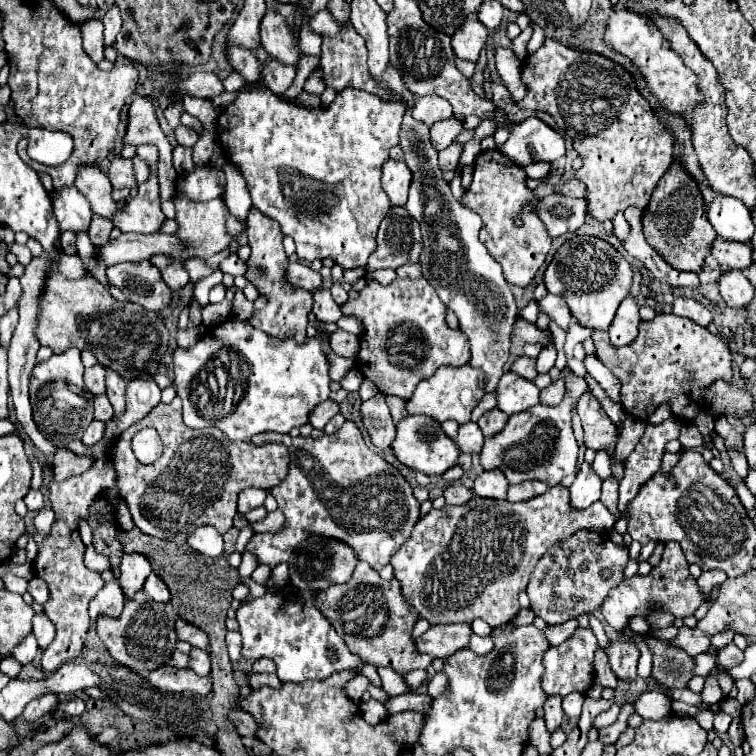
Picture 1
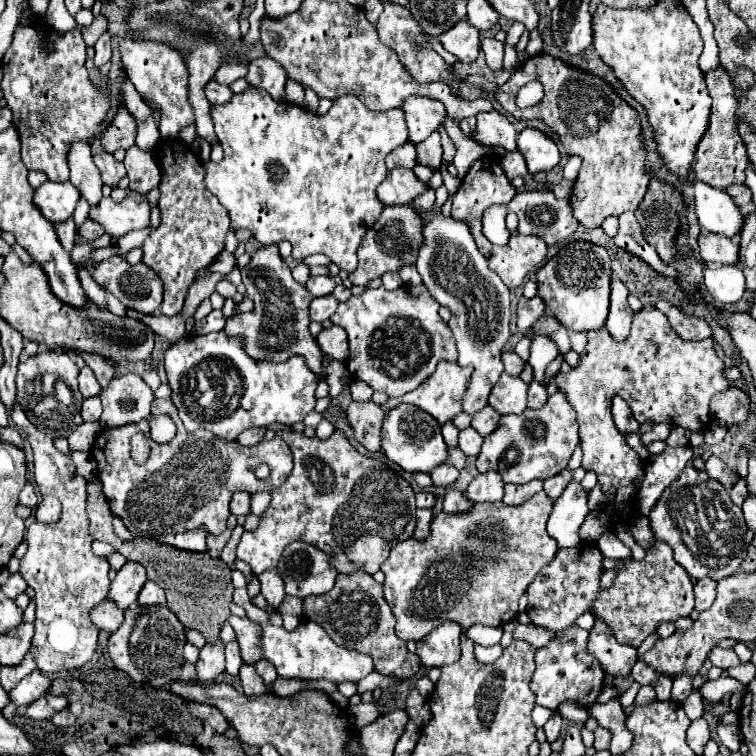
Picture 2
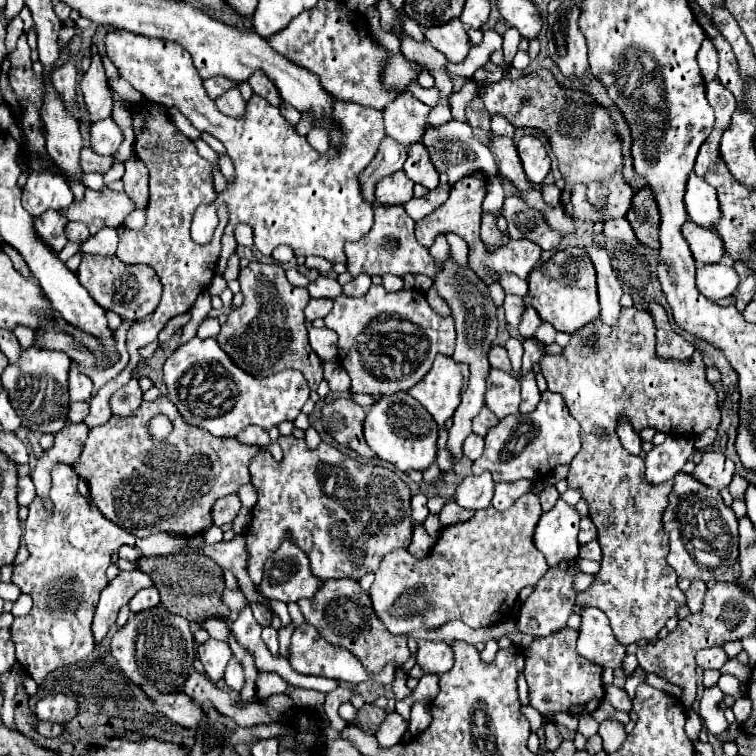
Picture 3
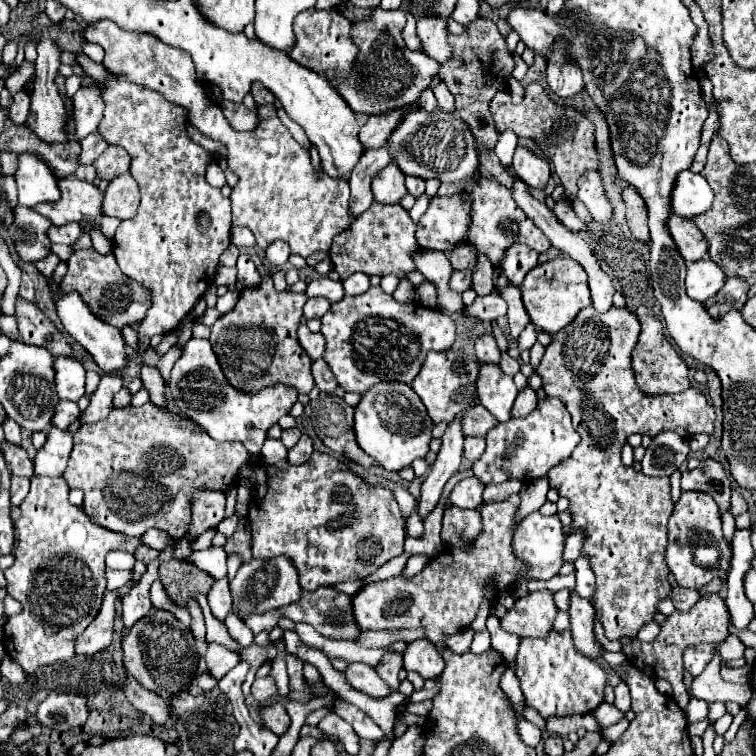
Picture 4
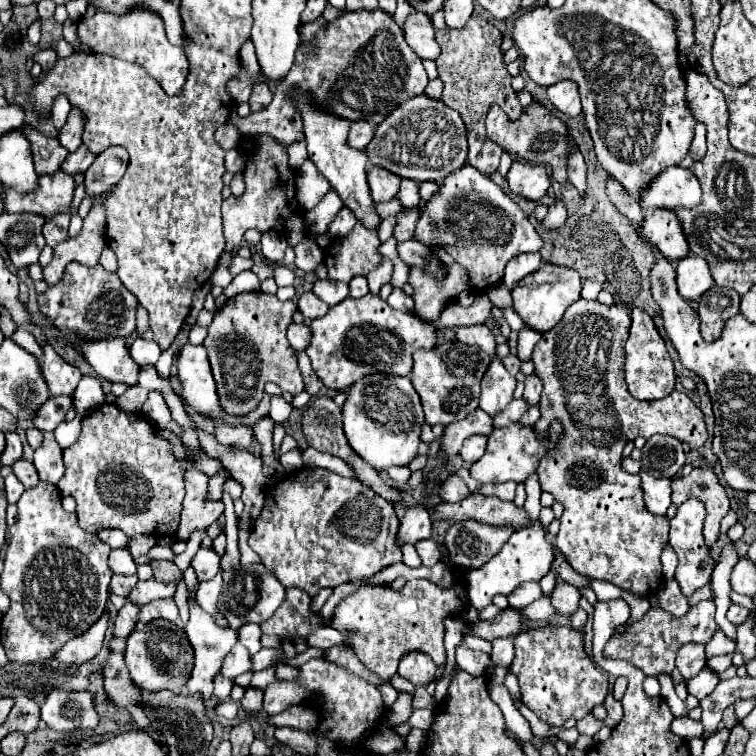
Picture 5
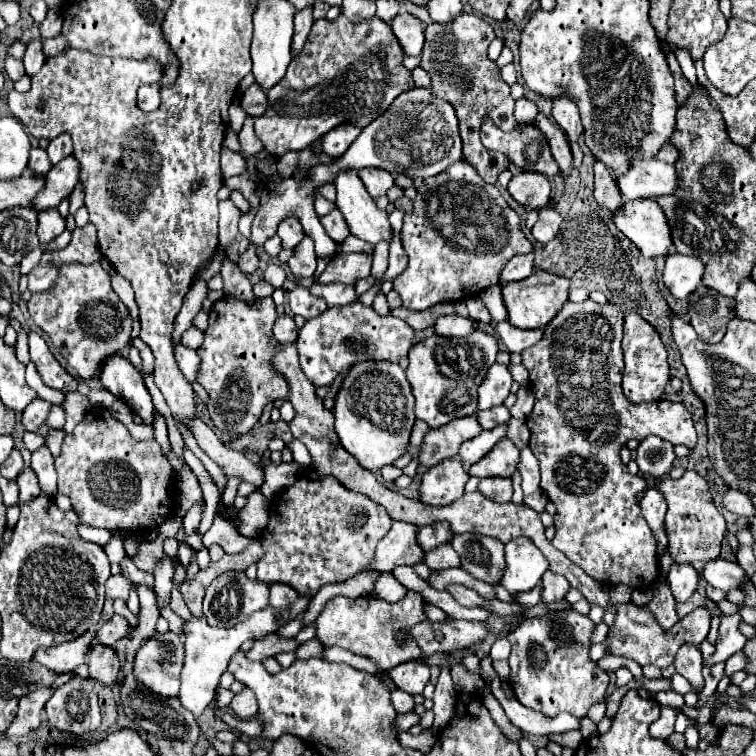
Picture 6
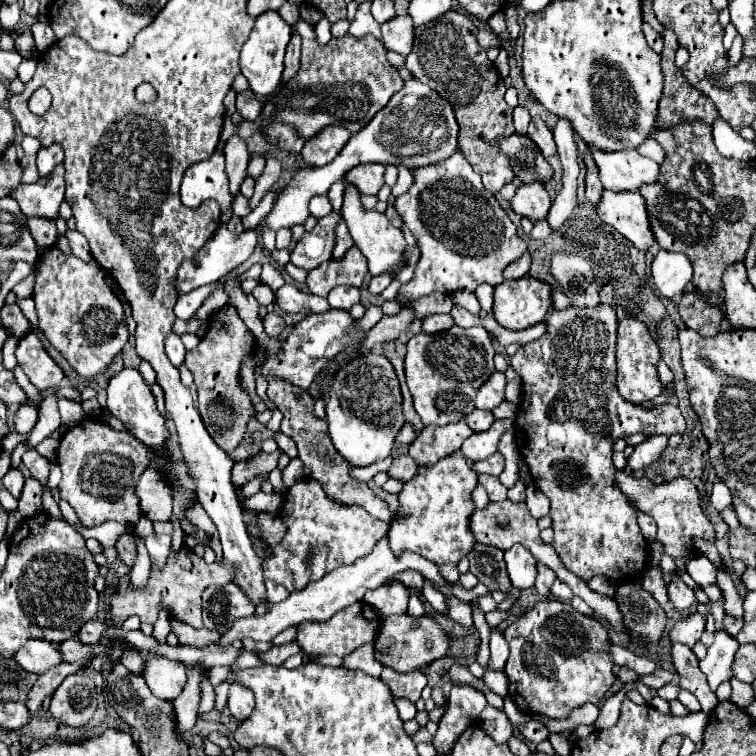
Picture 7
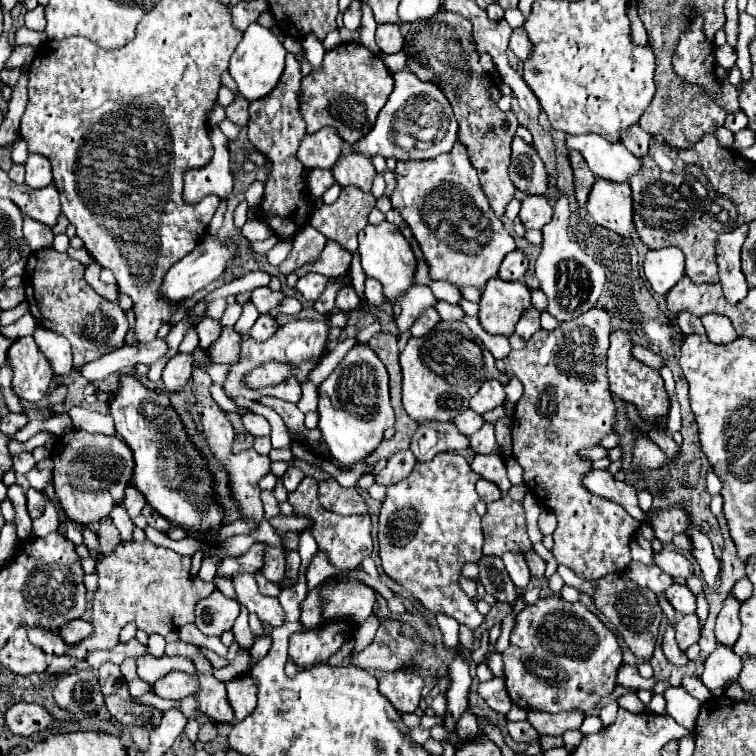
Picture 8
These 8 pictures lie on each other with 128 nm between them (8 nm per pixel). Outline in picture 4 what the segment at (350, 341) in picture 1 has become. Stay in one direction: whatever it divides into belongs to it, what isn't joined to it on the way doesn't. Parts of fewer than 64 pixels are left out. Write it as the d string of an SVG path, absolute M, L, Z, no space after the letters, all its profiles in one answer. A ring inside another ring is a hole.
M306 324L298 326L298 344L304 348L304 352L314 360L314 358L322 358L324 352L324 336L320 332L310 332Z

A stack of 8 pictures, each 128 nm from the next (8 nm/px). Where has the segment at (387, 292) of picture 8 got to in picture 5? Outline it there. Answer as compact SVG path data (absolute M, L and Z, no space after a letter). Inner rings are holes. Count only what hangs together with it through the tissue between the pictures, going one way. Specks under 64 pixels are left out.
M300 92L300 110L302 110L302 120L304 120L308 158L316 164L316 168L322 172L322 176L338 192L338 196L342 198L344 206L354 212L356 220L360 224L364 224L366 228L376 228L378 230L382 220L374 210L374 202L370 198L370 188L368 188L368 182L366 182L368 156L362 150L354 150L354 148L350 148L346 144L350 122L342 120L338 116L332 116L328 112L322 112L318 108L312 108L310 100L302 92Z

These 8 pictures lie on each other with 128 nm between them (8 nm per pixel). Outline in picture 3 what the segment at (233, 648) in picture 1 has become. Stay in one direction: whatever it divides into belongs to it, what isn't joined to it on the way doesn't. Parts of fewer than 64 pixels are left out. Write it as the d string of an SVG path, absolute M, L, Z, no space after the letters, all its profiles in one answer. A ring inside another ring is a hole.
M232 658L228 662L228 668L226 668L226 674L224 674L224 682L228 684L228 688L232 688L234 692L240 692L242 686L244 686L244 672L242 672L242 666L236 658Z

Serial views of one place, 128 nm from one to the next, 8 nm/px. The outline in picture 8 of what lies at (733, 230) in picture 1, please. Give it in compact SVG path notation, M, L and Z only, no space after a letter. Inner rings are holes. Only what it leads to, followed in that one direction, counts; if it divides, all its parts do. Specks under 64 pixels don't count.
M580 134L566 136L566 148L578 150L588 168L598 178L628 182L628 176L640 170L640 158L628 152L622 144L612 144L596 134Z

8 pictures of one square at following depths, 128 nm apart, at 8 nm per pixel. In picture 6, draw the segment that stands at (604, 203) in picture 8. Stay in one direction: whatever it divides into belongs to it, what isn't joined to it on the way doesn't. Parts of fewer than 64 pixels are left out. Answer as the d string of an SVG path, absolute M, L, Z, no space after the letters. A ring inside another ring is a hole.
M628 200L612 214L612 222L648 258L666 256L672 250L670 228L656 200Z

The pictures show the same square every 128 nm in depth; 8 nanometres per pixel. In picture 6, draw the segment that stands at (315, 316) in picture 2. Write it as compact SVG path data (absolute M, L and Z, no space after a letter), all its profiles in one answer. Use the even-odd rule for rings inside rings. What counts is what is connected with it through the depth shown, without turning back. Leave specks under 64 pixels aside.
M294 286L288 292L288 306L292 310L292 314L298 314L302 318L314 318L320 316L328 306L324 304L324 300L320 300L318 296L312 296L308 292L308 288L304 286Z

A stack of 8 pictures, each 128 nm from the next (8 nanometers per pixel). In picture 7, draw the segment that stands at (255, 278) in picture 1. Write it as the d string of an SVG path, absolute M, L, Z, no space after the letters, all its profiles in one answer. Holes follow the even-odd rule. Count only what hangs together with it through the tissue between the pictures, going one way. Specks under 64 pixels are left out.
M224 306L222 310L218 310L210 316L206 336L200 340L200 344L194 350L186 352L186 360L184 360L184 364L188 366L188 370L194 376L196 394L198 394L198 410L204 420L204 426L208 428L208 432L216 440L216 444L228 454L242 440L242 436L246 432L246 422L254 414L250 398L238 386L240 362L244 356L250 356L252 350L254 350L252 332L240 320L234 306Z

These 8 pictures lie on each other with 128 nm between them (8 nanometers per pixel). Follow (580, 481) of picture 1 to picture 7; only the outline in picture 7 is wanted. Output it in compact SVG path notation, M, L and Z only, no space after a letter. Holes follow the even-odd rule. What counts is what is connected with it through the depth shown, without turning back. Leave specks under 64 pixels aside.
M516 544L504 552L504 560L508 566L508 574L514 588L532 588L536 580L536 560L534 556L522 546Z

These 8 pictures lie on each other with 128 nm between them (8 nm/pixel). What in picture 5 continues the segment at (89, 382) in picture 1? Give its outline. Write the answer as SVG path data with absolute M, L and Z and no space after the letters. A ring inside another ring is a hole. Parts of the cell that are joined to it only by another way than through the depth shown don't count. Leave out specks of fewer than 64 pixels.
M50 344L42 346L44 360L42 360L42 374L48 384L48 390L52 396L58 394L74 394L82 374L78 368L66 364Z

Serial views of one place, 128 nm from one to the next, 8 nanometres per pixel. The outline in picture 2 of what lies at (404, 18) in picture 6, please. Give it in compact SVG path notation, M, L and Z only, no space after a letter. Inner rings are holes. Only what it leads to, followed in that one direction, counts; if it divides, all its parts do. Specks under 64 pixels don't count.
M460 20L458 24L454 24L448 32L440 34L438 40L464 64L472 64L480 52L480 32L470 26L468 20Z

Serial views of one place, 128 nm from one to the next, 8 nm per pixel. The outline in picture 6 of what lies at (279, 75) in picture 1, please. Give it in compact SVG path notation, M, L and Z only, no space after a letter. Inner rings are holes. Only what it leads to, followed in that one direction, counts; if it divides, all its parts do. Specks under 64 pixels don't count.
M252 84L248 90L244 90L242 98L240 98L240 106L244 108L244 112L248 116L262 116L266 112L268 100L266 100L266 92L258 88L258 84Z

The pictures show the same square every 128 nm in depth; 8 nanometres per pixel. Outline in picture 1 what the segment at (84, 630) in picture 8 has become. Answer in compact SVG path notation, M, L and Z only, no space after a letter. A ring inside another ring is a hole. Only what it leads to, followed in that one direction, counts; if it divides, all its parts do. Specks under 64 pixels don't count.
M150 574L148 576L148 580L146 580L146 584L144 584L144 592L154 600L154 602L168 602L170 600L170 592L168 592L168 588L166 588L166 584L158 578L158 576L154 576L154 574Z

